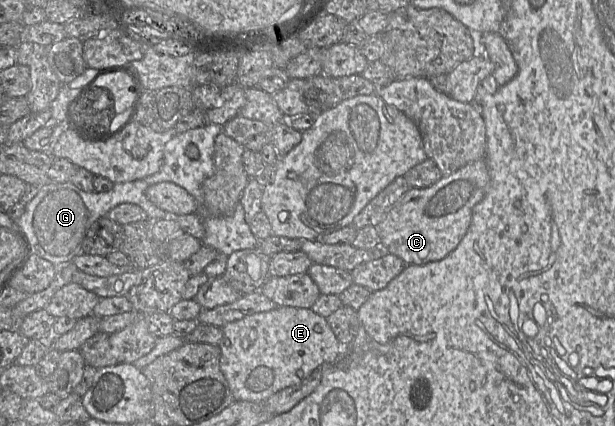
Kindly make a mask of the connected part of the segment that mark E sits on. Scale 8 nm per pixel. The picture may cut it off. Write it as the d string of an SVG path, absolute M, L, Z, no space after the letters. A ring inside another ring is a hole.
M278 306L221 328L220 368L235 401L265 402L271 395L300 384L315 369L324 369L343 355L343 346L327 319L311 308Z

